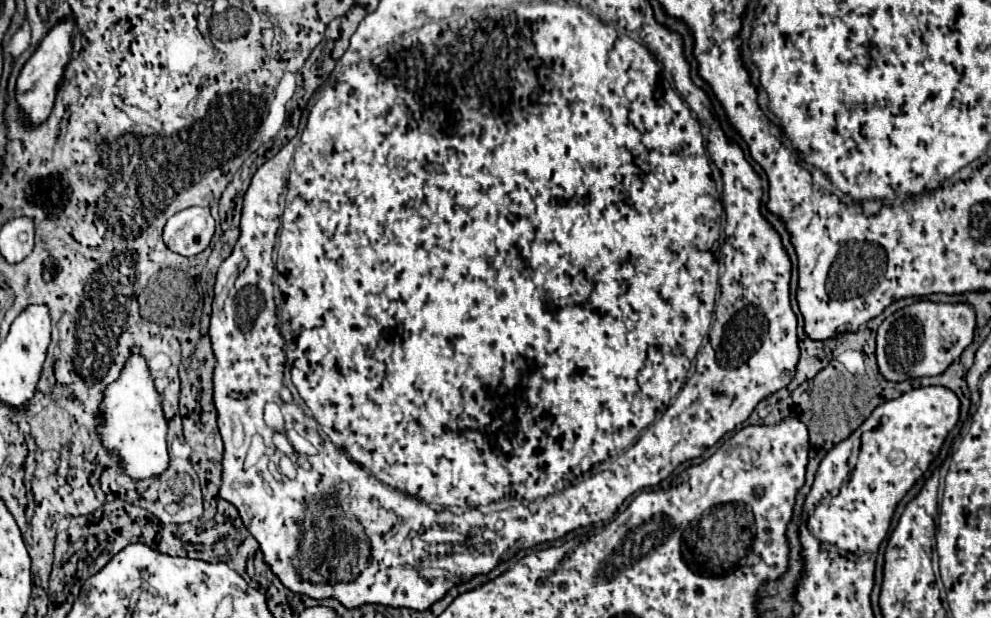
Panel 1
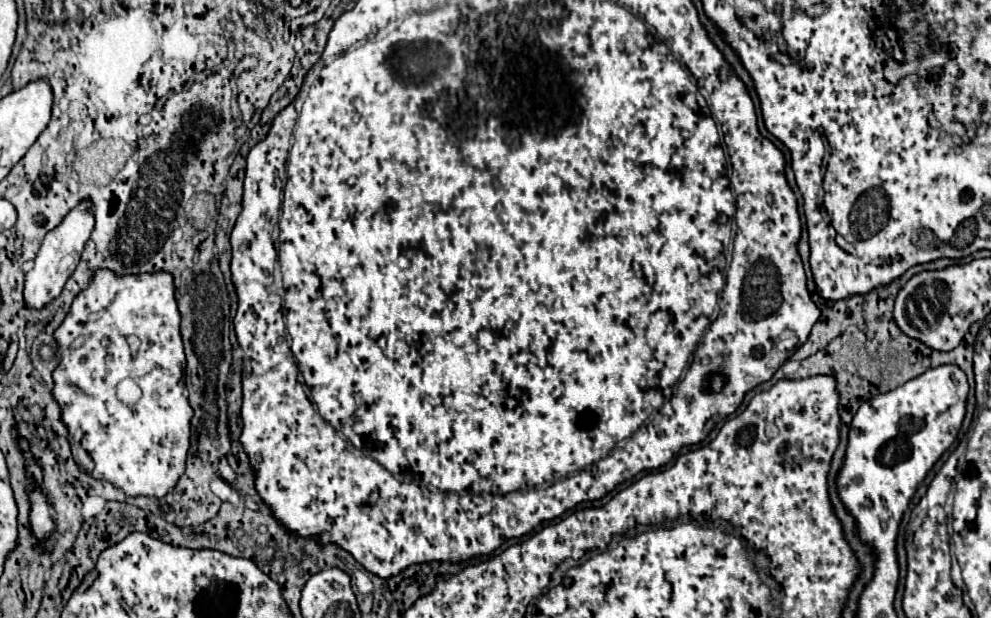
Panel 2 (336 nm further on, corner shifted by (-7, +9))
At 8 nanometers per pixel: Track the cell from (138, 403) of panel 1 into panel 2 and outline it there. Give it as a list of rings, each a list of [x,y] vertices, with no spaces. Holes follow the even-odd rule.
[[[97,270],[89,288],[77,294],[67,318],[53,332],[59,364],[53,370],[55,386],[51,394],[61,408],[61,422],[67,426],[67,440],[71,442],[73,458],[81,470],[85,468],[93,478],[111,482],[127,496],[163,498],[175,488],[177,480],[185,472],[193,410],[185,394],[185,352],[179,324],[181,314],[171,274],[159,270],[155,274],[117,276],[111,270]],[[129,336],[139,336],[143,342],[135,356],[129,352]],[[123,378],[133,378],[143,392],[141,400],[133,406],[123,404],[115,396],[117,384]]]

